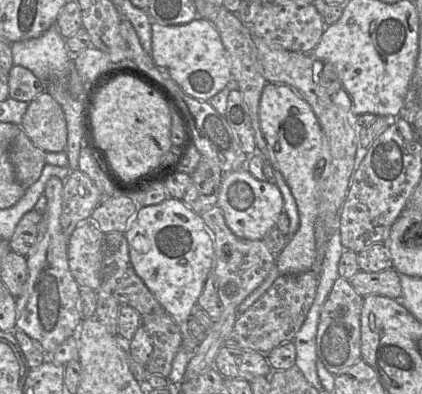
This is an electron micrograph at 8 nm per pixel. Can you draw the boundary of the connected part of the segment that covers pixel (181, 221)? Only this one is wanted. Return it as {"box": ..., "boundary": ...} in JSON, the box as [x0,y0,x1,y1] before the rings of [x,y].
{"box":[124,198,215,340],"boundary":[[[168,198],[159,204],[139,207],[124,235],[127,239],[130,260],[136,274],[143,280],[161,306],[173,317],[180,328],[182,340],[193,338],[187,321],[191,316],[193,306],[197,304],[203,291],[215,256],[210,231],[201,215],[196,214],[182,200]]]}

